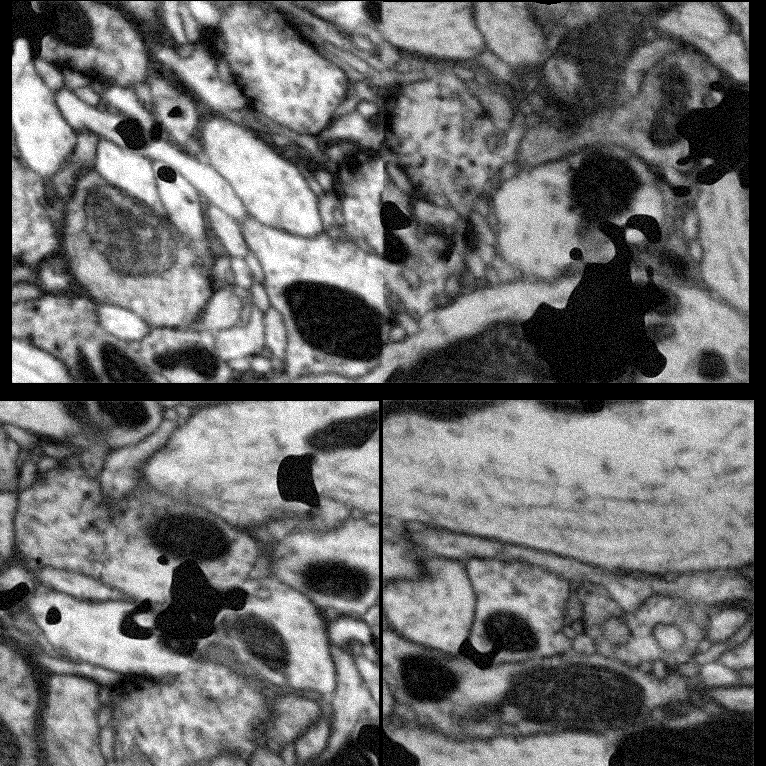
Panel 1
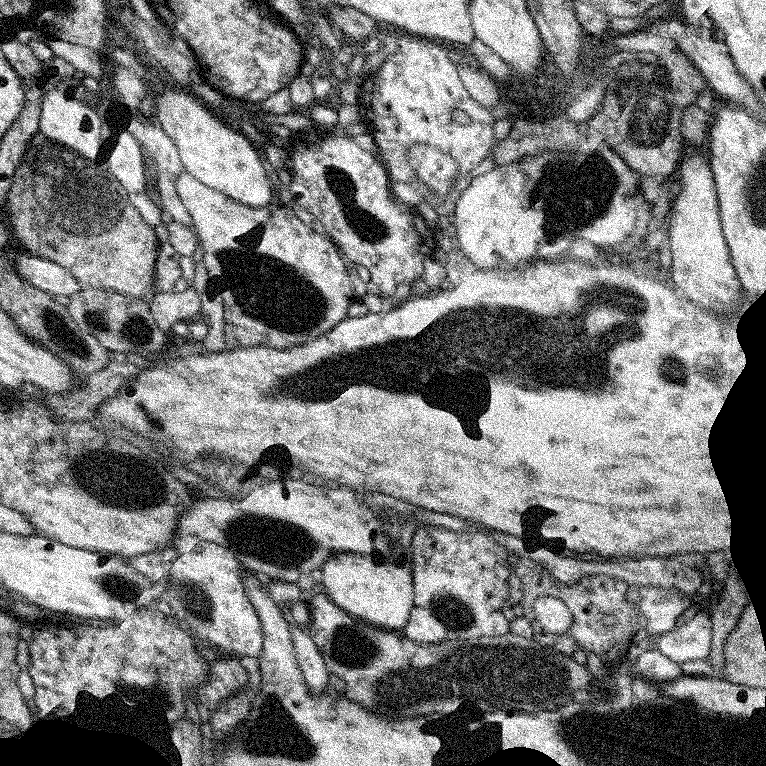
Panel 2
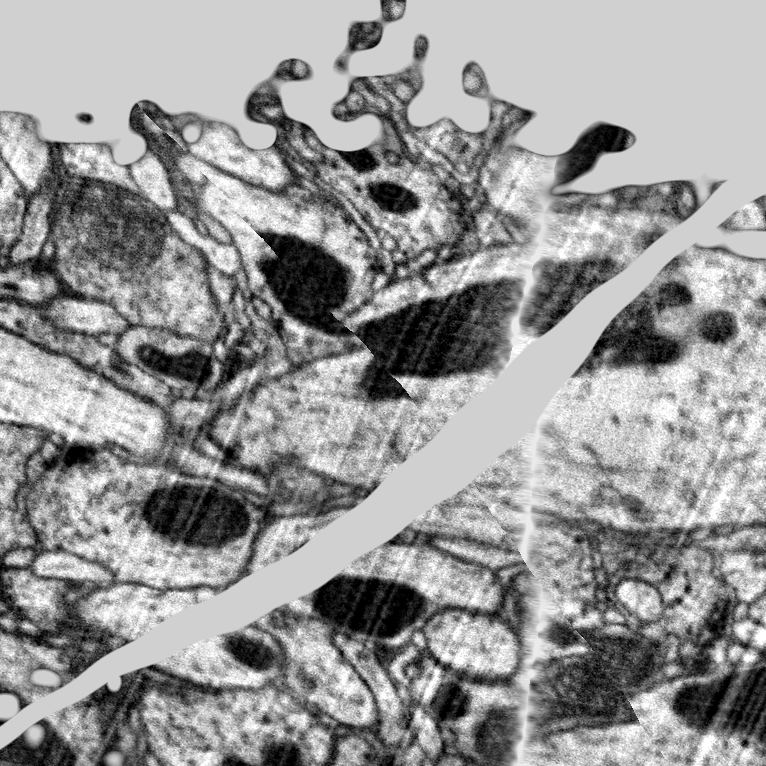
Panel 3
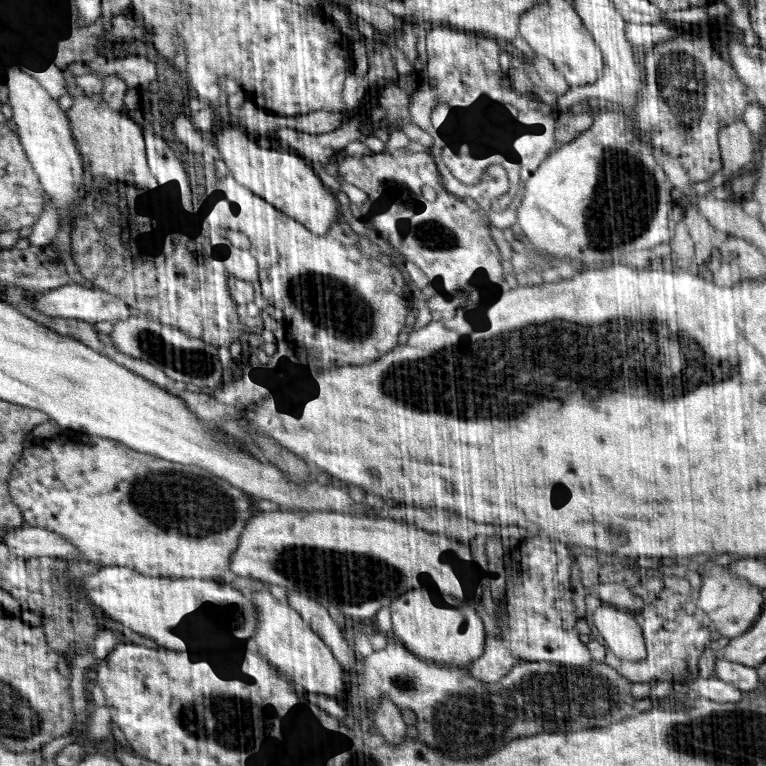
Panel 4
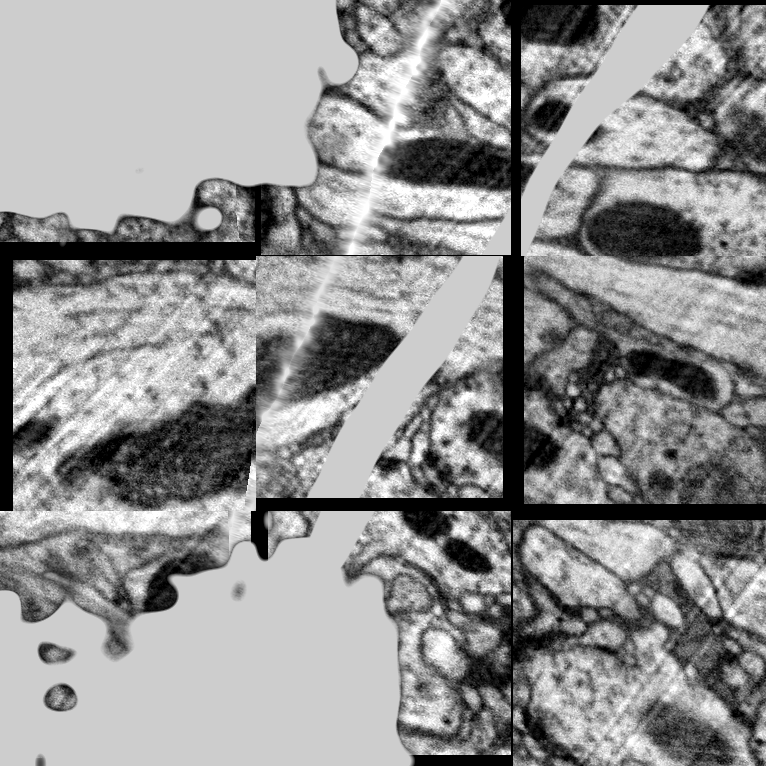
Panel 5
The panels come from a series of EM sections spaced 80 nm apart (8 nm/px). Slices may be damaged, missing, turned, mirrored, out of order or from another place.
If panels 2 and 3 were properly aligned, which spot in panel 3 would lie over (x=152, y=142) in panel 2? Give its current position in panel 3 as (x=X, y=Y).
(x=180, y=163)

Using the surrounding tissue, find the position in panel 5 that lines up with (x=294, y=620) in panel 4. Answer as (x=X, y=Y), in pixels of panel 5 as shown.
(x=497, y=116)

